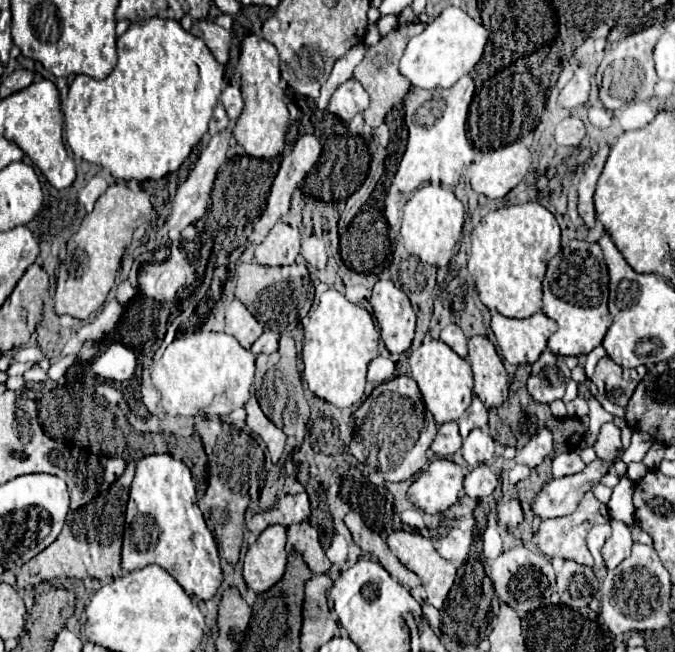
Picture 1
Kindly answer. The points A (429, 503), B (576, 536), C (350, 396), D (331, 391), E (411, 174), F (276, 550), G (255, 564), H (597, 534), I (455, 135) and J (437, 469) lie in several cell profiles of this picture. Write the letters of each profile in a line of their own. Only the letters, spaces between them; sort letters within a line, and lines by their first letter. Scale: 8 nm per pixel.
A J
B
C D
E I
F G
H

